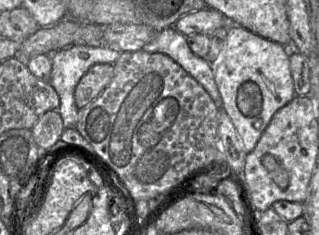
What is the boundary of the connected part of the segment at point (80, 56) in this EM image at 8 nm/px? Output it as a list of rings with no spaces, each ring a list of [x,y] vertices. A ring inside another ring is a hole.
[[[103,45],[72,46],[51,54],[52,70],[49,84],[59,96],[58,113],[64,129],[75,128],[78,111],[74,101],[74,91],[82,76],[95,64],[112,64],[120,52]]]

